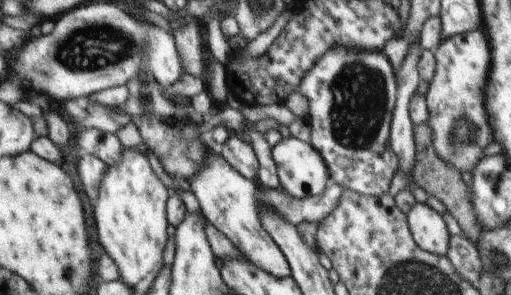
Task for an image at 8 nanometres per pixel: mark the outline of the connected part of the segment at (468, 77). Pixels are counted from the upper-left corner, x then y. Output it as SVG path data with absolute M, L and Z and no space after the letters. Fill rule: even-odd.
M474 29L464 34L457 34L451 38L444 39L434 52L436 70L425 94L425 100L429 112L427 125L433 130L433 149L440 160L451 164L461 172L473 172L477 162L484 158L485 146L493 142L493 130L489 126L489 116L485 114L485 80L489 76L489 44L485 32Z

